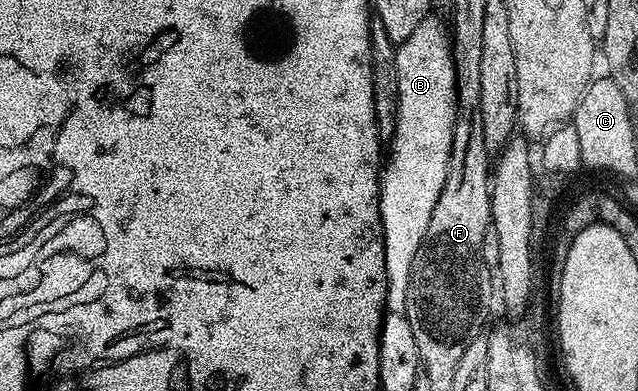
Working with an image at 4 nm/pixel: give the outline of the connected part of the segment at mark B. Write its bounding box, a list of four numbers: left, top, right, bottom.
[380,16,456,314]

